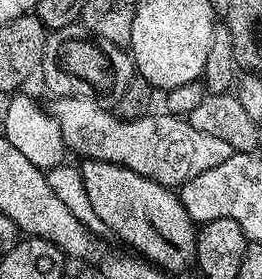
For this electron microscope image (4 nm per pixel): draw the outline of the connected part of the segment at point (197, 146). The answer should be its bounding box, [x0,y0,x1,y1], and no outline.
[47,97,235,187]

